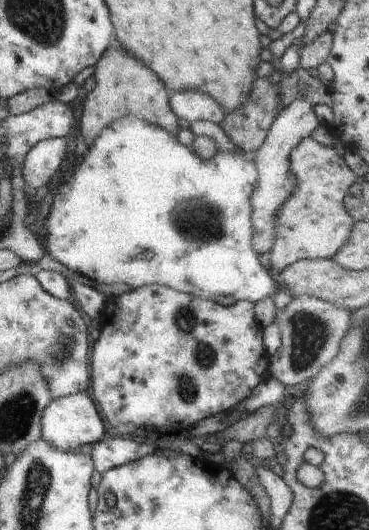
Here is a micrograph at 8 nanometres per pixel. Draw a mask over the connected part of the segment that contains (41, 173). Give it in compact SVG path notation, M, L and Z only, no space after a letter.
M64 138L42 140L27 153L21 167L22 179L34 188L44 187L65 160L67 143Z

